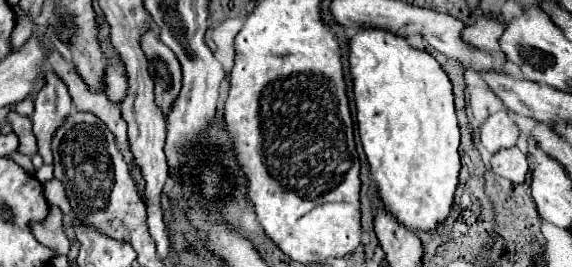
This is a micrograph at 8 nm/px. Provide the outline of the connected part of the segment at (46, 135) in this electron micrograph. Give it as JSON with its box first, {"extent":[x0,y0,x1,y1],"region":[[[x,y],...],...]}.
{"extent":[32,70,74,164],"region":[[[48,70],[44,74],[44,88],[40,88],[34,96],[34,114],[32,114],[38,152],[46,164],[52,164],[50,138],[72,110],[74,110],[72,98],[68,94],[66,84],[60,80],[58,74]]]}

